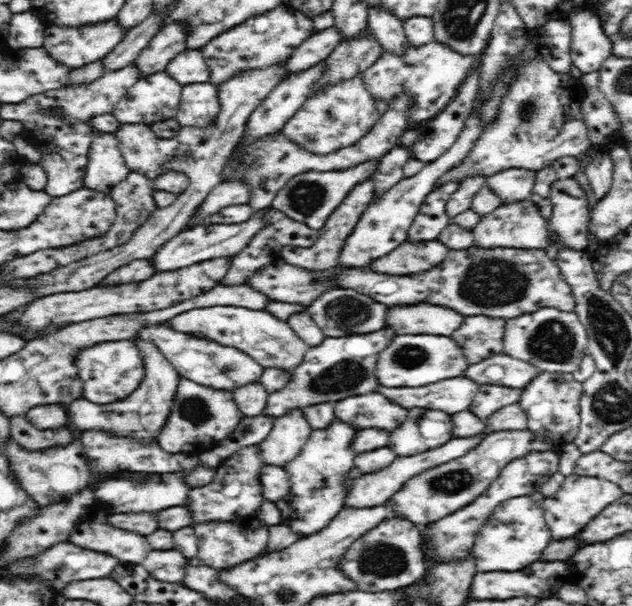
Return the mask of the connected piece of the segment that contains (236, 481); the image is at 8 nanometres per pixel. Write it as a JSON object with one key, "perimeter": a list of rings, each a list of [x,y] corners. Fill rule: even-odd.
{"perimeter":[[[258,445],[238,449],[227,461],[222,461],[217,466],[217,475],[209,485],[188,488],[187,505],[193,517],[191,525],[207,521],[231,521],[237,517],[248,516],[259,509],[264,501],[262,485],[260,482],[260,469],[265,464],[261,459]]]}

